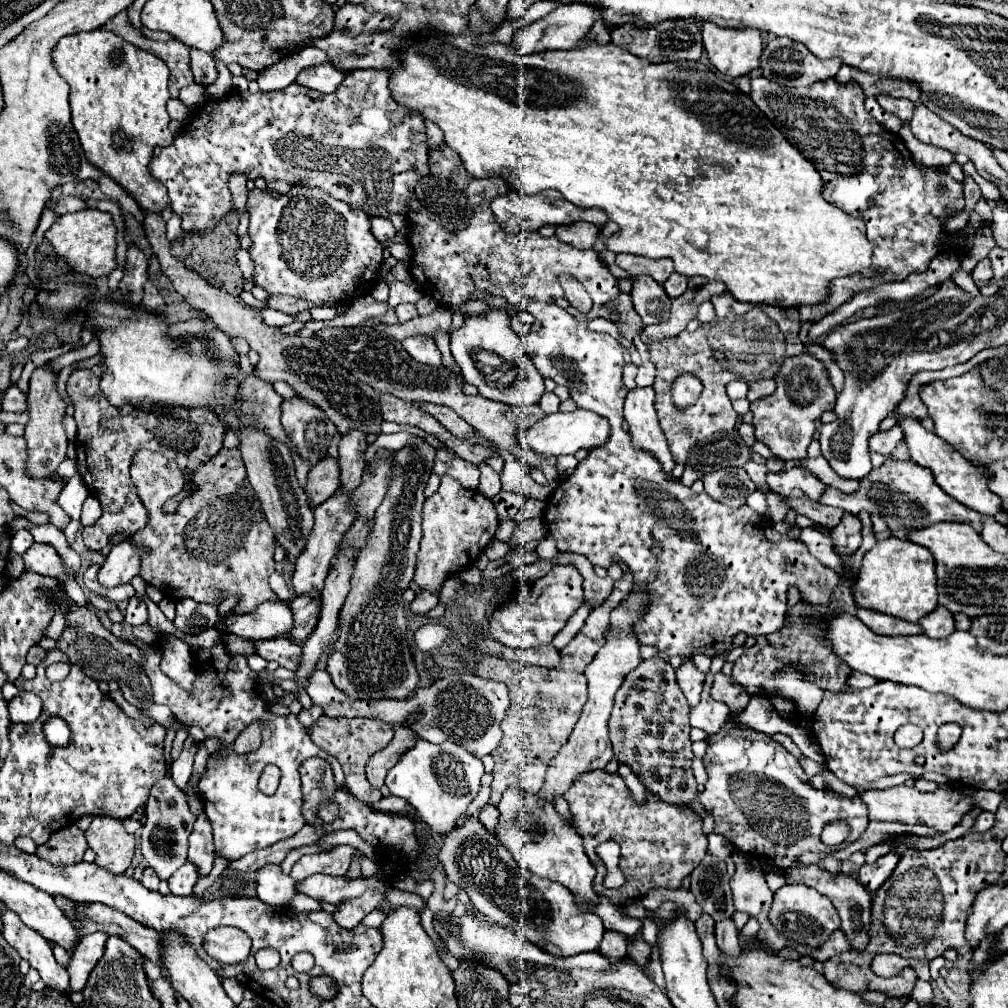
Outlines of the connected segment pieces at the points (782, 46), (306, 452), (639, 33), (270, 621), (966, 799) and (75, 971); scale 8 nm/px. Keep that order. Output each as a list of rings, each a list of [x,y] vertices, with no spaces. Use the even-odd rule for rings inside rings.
[[[773,38],[765,44],[763,54],[761,54],[761,70],[763,76],[767,80],[775,80],[775,84],[783,84],[783,86],[811,86],[817,80],[829,80],[835,78],[835,74],[841,68],[841,60],[819,60],[817,56],[813,56],[807,48],[803,48],[803,44],[789,40],[789,38]]]
[[[295,396],[283,402],[281,424],[297,454],[315,466],[327,456],[335,426],[323,416],[321,408]]]
[[[667,20],[661,22],[653,28],[637,28],[631,24],[625,24],[621,28],[613,28],[611,32],[611,42],[627,48],[631,54],[649,60],[651,64],[661,64],[661,62],[679,62],[679,60],[699,60],[703,52],[701,44],[701,32],[695,22],[679,22],[679,20]]]
[[[267,600],[267,604],[259,604],[255,612],[233,614],[225,622],[217,622],[217,630],[227,630],[235,636],[249,640],[273,640],[281,638],[283,632],[291,632],[291,608],[287,608],[285,600]]]
[[[895,786],[887,790],[869,790],[861,794],[861,800],[869,808],[869,820],[881,822],[905,822],[905,824],[923,824],[937,832],[949,832],[957,824],[961,824],[963,816],[967,816],[975,808],[973,796],[965,792],[955,792],[947,788],[937,788],[935,792],[921,792],[917,788]]]
[[[95,932],[89,936],[83,936],[77,944],[77,948],[71,954],[71,962],[67,966],[69,976],[71,976],[71,992],[81,992],[91,970],[95,968],[95,964],[101,960],[103,952],[105,952],[105,942],[107,942],[107,934],[103,932]]]

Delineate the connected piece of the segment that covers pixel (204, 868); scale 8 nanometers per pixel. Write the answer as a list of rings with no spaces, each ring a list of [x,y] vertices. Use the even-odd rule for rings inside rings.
[[[205,812],[197,816],[195,828],[189,836],[189,862],[197,866],[199,876],[207,876],[213,868],[213,832]]]

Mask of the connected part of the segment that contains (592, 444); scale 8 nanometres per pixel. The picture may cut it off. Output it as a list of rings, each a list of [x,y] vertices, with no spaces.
[[[575,410],[569,414],[555,412],[539,420],[531,430],[523,432],[523,440],[543,456],[561,456],[561,454],[575,454],[577,450],[593,450],[601,444],[607,444],[609,440],[609,420],[603,420],[603,416],[589,412],[589,410]]]

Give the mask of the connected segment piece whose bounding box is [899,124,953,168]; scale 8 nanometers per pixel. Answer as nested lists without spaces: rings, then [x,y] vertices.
[[[907,124],[901,126],[899,136],[903,138],[905,146],[909,148],[913,160],[919,162],[919,164],[925,164],[925,166],[931,166],[931,168],[939,168],[939,166],[947,166],[947,164],[953,162],[953,154],[951,152],[941,150],[941,148],[931,148],[927,144],[915,140],[915,136],[911,134],[911,130],[909,130]]]

